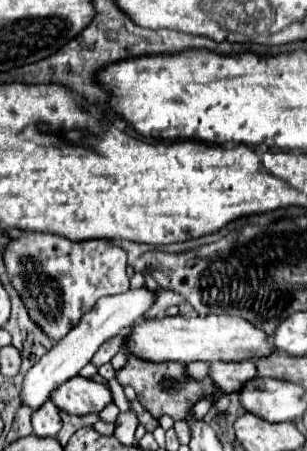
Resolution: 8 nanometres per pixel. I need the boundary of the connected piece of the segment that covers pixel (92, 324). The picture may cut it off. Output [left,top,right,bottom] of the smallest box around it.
[21,288,155,408]

